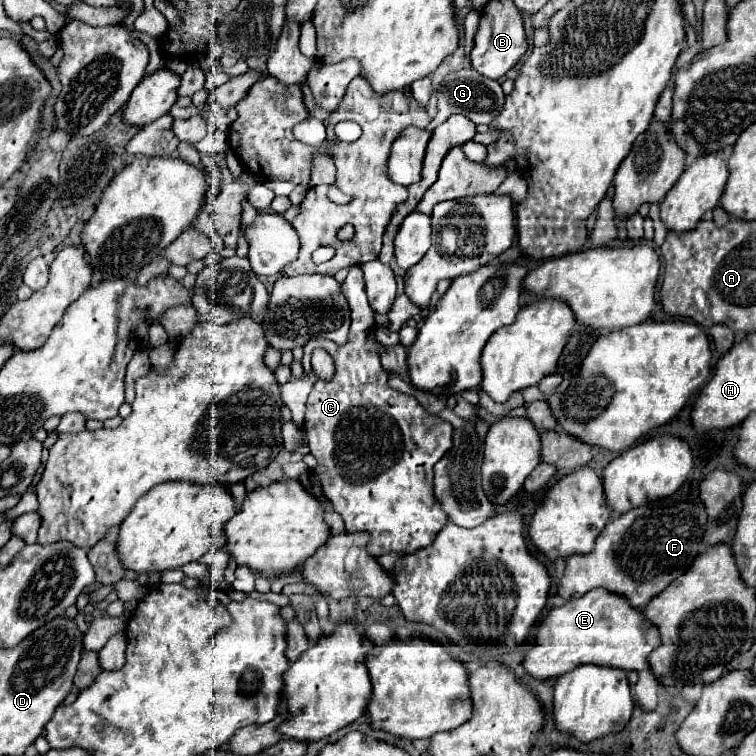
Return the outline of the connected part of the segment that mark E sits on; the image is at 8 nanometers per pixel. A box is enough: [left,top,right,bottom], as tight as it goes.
[523,588,659,680]

